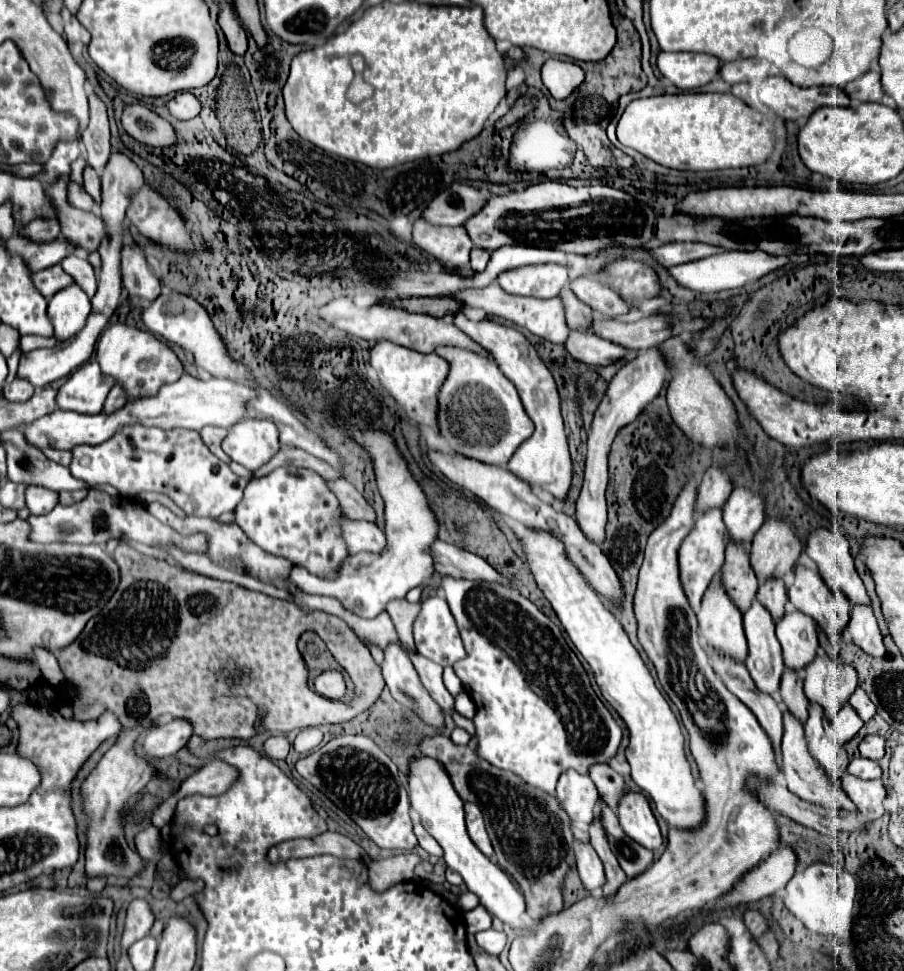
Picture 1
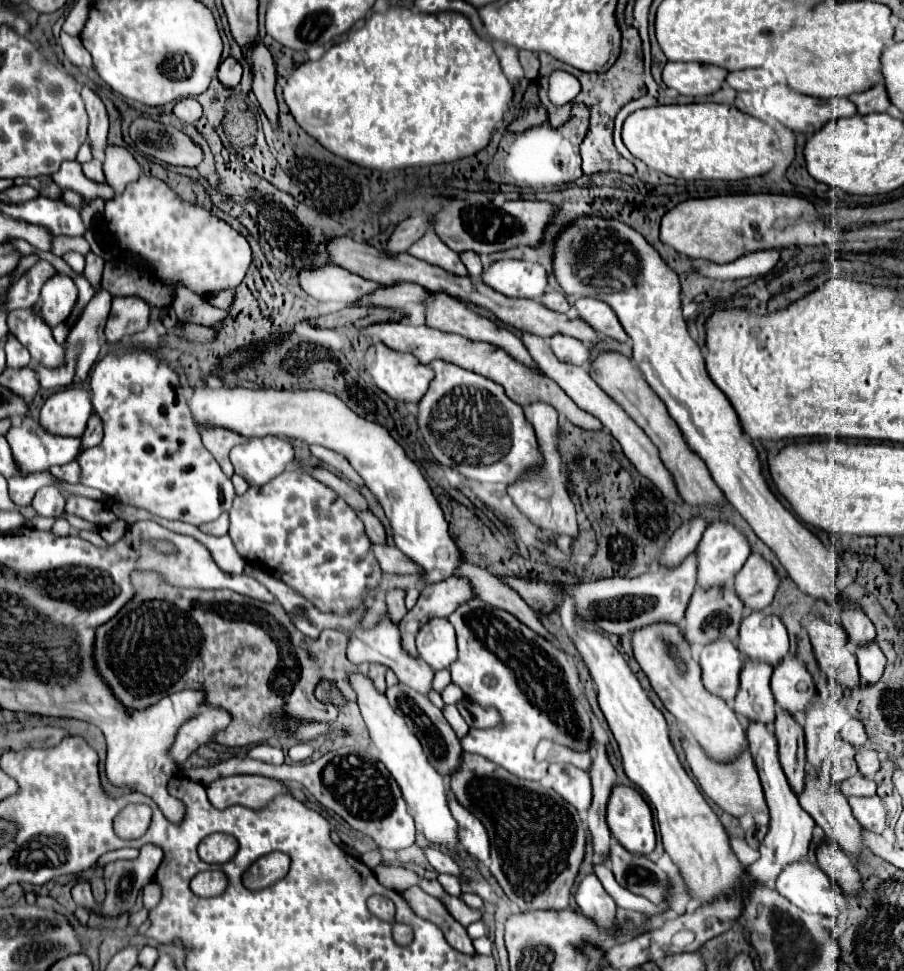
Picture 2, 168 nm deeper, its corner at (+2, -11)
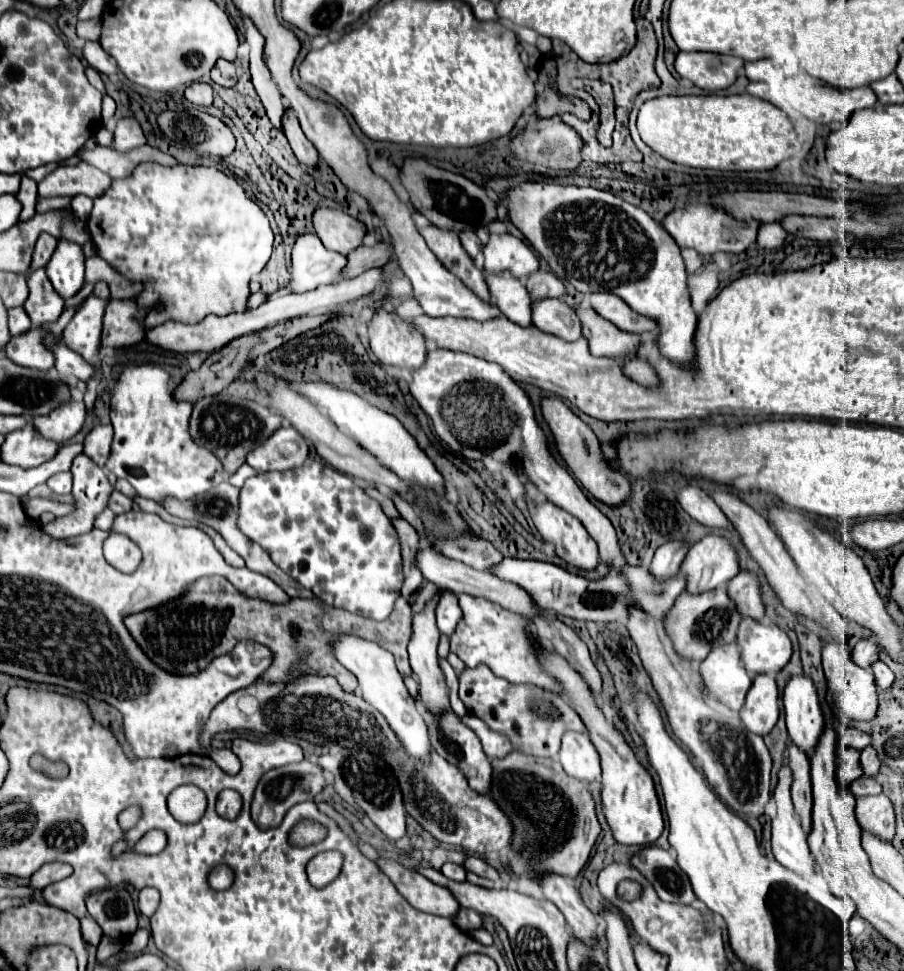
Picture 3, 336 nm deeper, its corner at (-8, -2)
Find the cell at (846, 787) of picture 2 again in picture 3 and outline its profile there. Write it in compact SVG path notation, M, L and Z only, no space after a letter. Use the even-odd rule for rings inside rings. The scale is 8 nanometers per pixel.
M862 775L862 777L858 777L856 781L850 783L848 791L852 791L854 797L858 797L858 795L876 795L876 793L882 793L882 785L878 783L876 777Z

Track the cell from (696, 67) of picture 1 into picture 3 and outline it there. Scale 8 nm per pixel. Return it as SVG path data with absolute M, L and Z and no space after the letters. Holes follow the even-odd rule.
M680 51L676 57L676 71L680 77L690 79L696 87L706 91L720 91L736 81L744 61L730 55L705 53L712 51Z

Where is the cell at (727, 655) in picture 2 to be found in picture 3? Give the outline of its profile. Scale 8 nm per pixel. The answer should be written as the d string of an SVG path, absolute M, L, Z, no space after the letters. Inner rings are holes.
M736 643L720 645L700 663L700 675L708 691L728 709L740 711L744 697L752 685L750 675L744 669L740 649Z

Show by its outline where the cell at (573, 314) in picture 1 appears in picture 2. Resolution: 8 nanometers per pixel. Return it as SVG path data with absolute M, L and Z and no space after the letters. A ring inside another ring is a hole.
M550 290L550 292L546 292L546 296L542 296L542 300L540 300L546 308L550 308L550 310L556 310L556 312L568 312L570 310L570 304L568 304L568 300L566 300L566 296L562 294L562 292L556 292L556 290Z

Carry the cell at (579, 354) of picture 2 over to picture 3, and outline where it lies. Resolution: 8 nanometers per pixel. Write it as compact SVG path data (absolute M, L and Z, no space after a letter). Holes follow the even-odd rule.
M544 299L534 303L534 323L540 331L556 335L564 341L578 341L582 337L582 323L572 307L560 299Z

